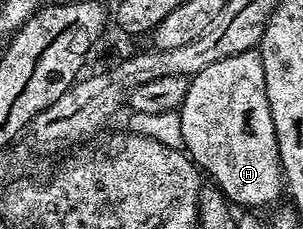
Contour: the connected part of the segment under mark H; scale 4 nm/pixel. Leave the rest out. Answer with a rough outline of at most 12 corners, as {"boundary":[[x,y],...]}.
{"boundary":[[255,50],[188,79],[183,150],[229,204],[282,183]]}

